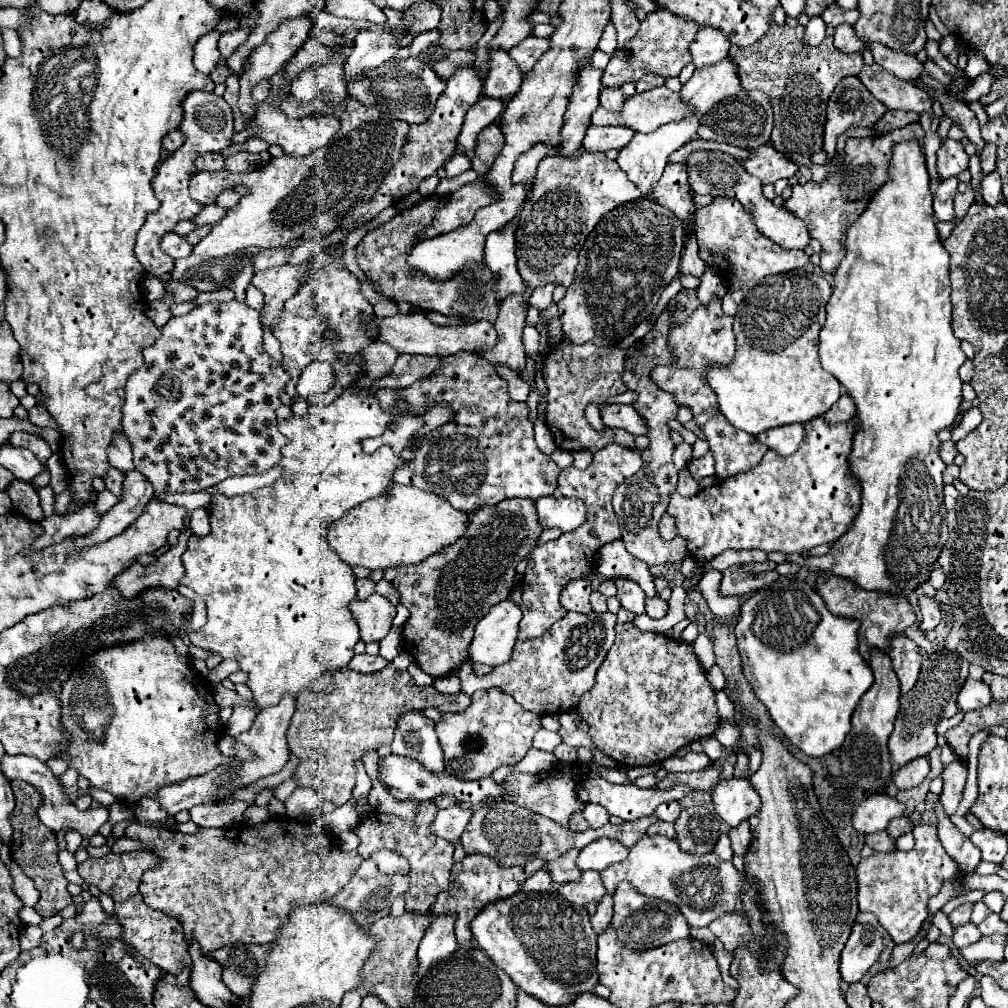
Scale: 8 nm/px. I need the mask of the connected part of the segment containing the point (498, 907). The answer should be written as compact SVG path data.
M516 892L504 900L486 904L470 924L480 948L502 968L518 988L550 1006L570 1004L578 994L592 992L598 984L596 972L596 934L584 906L564 900L558 892Z

